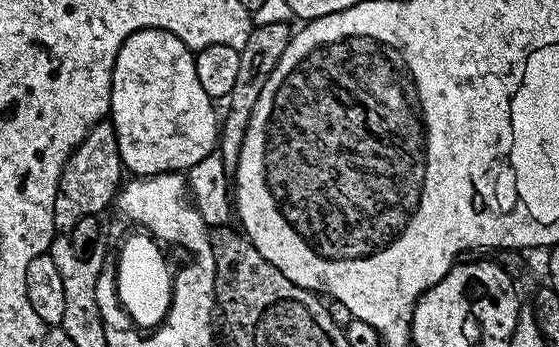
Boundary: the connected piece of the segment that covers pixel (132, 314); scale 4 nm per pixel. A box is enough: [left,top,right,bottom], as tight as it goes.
[114,232,174,328]

